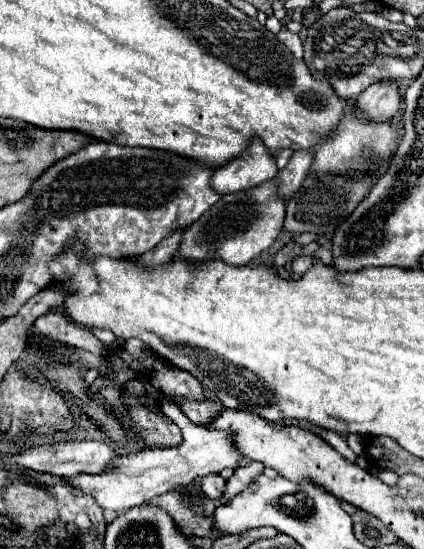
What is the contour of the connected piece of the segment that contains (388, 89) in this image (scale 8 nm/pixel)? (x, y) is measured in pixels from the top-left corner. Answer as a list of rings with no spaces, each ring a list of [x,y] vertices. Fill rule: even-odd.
[[[377,82],[371,84],[359,98],[357,108],[363,118],[373,116],[373,120],[387,120],[399,112],[401,106],[401,86],[399,82]]]

